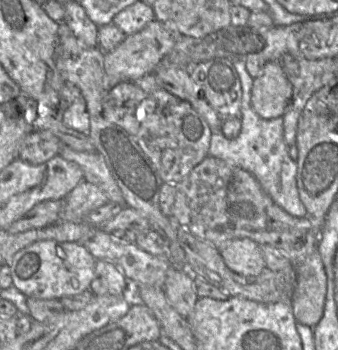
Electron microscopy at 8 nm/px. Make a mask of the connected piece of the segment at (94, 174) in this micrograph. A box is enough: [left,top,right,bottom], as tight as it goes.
[59,146,124,207]

